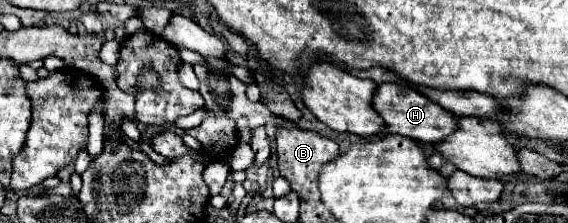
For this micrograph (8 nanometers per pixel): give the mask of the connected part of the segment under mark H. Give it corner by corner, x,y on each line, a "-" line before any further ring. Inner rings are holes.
381,83
377,87
377,93
373,97
373,105
377,111
381,111
381,117
389,125
387,133
399,133
405,137
413,137
421,143
439,143
453,135
453,131
459,129
459,117
451,111
443,109
435,101
431,101
427,95
419,93
413,87
397,85
397,83

